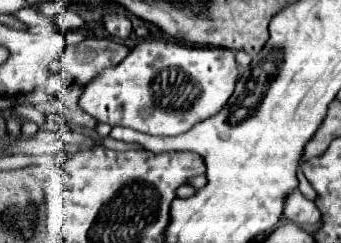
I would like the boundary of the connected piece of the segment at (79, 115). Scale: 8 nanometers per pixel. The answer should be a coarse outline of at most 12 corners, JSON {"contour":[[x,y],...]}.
{"contour":[[72,85],[38,111],[58,113],[70,125],[96,127],[96,119],[80,111],[78,85]]}

